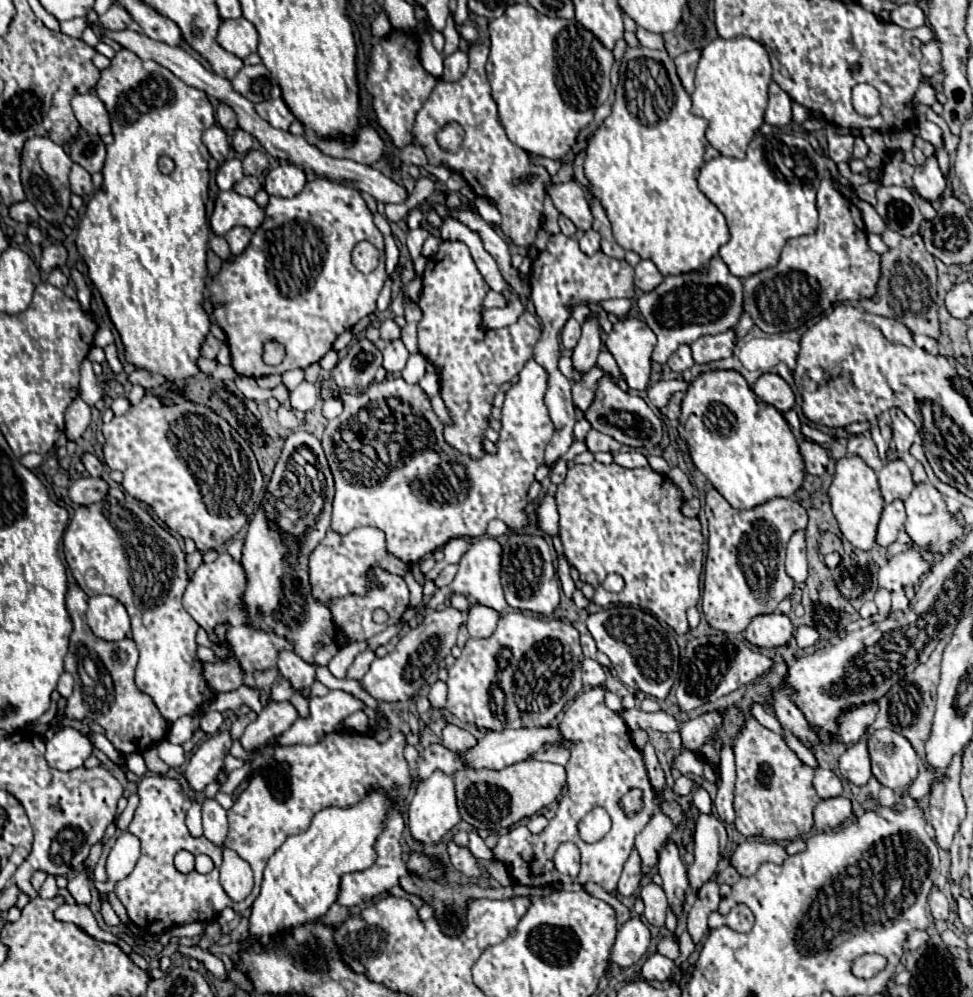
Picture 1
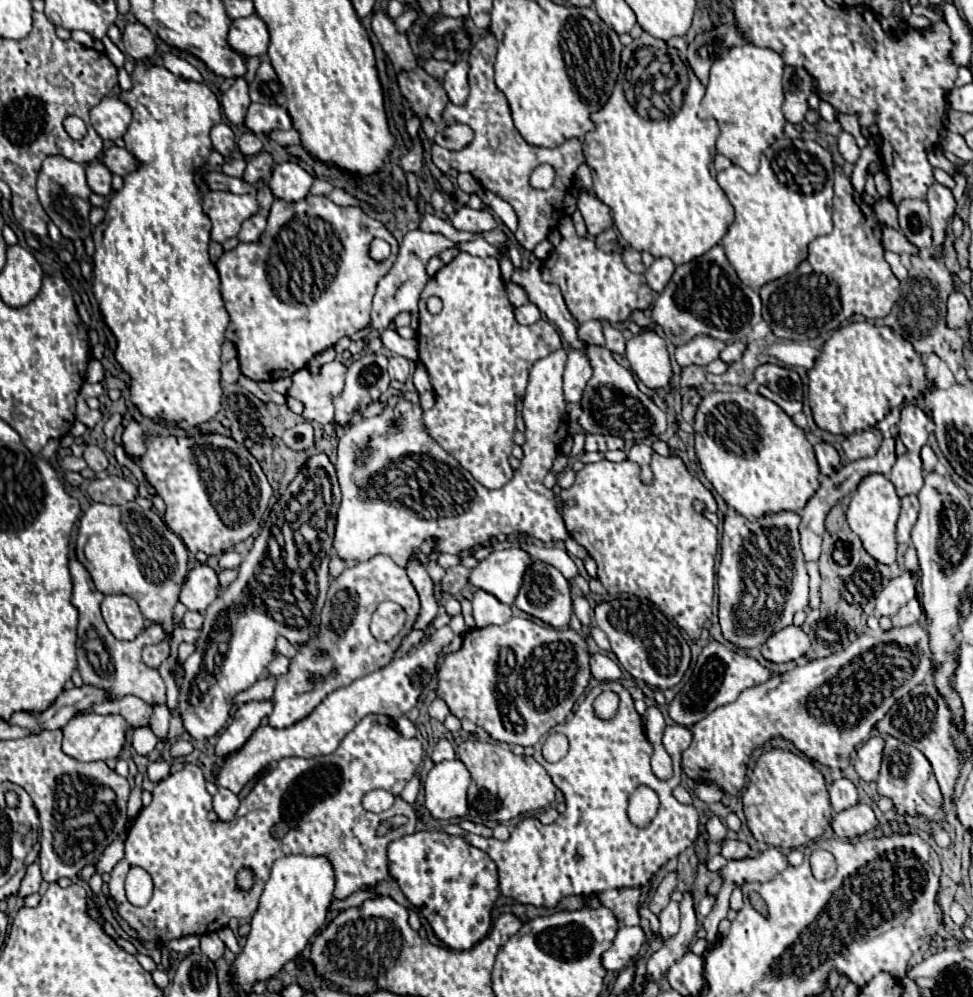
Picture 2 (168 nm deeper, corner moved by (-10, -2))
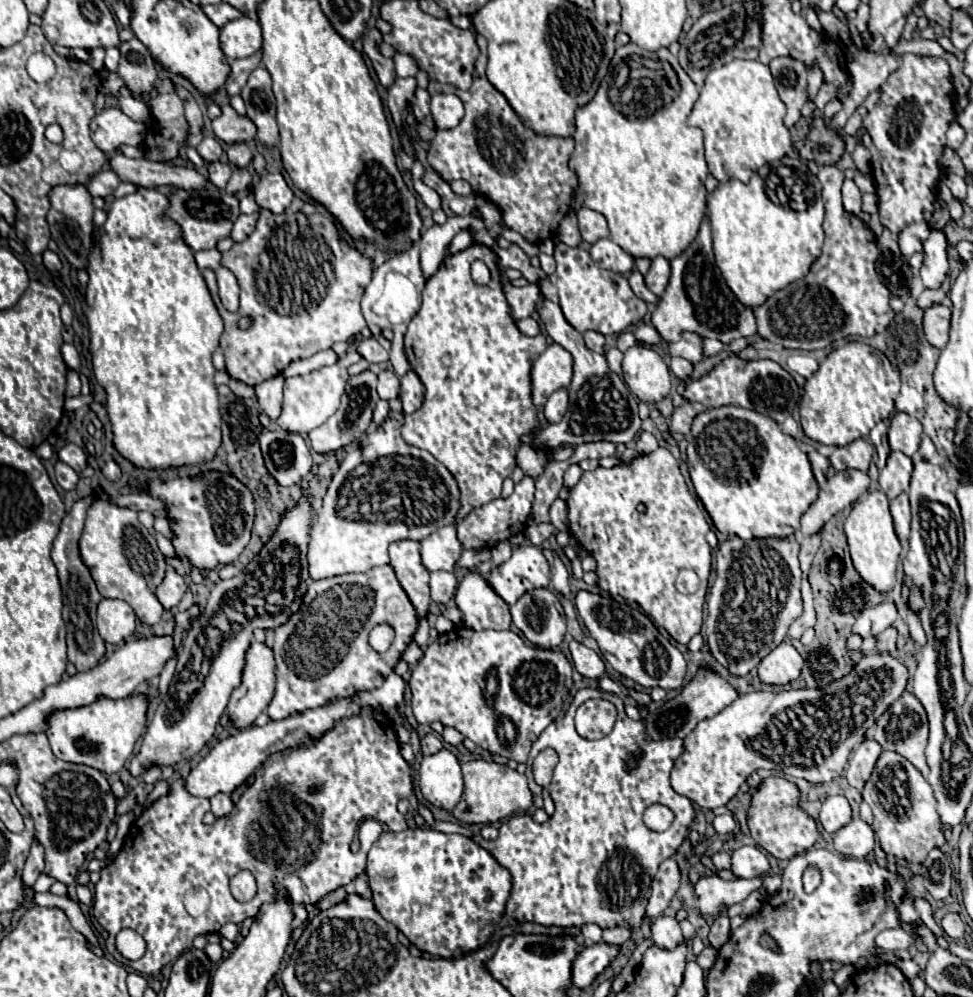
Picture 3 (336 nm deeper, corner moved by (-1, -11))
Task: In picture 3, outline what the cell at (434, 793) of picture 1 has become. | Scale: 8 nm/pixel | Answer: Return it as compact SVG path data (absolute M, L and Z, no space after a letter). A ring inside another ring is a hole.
M441 748L431 756L423 756L419 768L419 788L433 806L451 810L463 794L461 766L455 754Z

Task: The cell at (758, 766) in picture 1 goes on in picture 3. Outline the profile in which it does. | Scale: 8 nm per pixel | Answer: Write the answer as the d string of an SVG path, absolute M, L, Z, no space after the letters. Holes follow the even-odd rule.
M765 778L761 782L751 802L749 830L761 848L781 860L807 852L817 840L817 826L813 818L809 818L809 814L799 806L797 786L785 778Z

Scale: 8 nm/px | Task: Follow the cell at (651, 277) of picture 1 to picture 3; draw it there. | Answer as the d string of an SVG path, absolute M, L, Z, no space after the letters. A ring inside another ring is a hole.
M657 256L657 258L653 258L651 268L649 268L647 276L645 276L645 284L647 284L647 288L649 288L653 294L661 296L661 294L665 292L665 288L667 288L669 276L671 276L669 260L663 258L663 256Z

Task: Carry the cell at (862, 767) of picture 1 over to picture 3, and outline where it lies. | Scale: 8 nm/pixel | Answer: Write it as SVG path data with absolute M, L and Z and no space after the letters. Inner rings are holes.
M865 740L859 744L859 748L853 752L849 760L849 770L847 770L847 780L853 788L863 790L863 784L869 780L881 752L883 746L875 740Z

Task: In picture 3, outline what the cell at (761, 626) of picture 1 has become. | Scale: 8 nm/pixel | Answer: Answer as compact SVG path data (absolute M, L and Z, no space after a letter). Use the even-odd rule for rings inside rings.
M783 640L759 664L759 678L769 686L785 686L799 678L805 660L789 640Z

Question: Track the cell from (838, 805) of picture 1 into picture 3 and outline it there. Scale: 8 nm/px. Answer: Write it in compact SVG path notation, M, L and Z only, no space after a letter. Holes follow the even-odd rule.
M853 818L847 828L841 828L835 836L835 850L849 858L865 858L873 852L875 846L875 834L869 824L865 824L861 818Z

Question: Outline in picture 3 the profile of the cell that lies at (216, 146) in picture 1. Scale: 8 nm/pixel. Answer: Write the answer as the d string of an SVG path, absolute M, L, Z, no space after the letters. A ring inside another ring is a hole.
M205 136L203 142L197 146L197 152L201 154L201 158L203 158L205 162L215 162L215 160L221 158L223 148L221 148L221 144L219 144L215 138Z

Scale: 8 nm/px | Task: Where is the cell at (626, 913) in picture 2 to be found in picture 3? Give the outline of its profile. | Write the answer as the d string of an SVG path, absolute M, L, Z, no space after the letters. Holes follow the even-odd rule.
M615 928L615 930L603 930L603 942L611 944L611 946L623 946L627 940L631 938L629 928Z

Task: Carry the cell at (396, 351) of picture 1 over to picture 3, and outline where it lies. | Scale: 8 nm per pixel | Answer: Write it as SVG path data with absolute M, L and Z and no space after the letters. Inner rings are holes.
M383 370L379 374L379 384L377 384L377 392L381 400L393 400L399 396L399 376L395 376L395 372Z

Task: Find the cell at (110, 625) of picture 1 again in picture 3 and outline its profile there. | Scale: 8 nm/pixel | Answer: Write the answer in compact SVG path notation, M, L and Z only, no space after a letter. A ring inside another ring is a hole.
M103 598L97 606L97 628L105 642L119 644L135 632L135 612L125 600Z

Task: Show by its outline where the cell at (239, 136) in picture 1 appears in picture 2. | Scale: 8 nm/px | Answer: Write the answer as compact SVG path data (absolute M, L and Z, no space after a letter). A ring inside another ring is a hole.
M244 131L244 135L238 139L238 147L246 157L252 157L262 151L262 141L252 131Z

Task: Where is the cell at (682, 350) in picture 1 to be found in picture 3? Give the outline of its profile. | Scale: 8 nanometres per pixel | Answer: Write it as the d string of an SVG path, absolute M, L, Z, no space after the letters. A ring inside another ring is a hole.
M683 332L681 340L669 344L671 356L681 356L689 362L699 362L703 358L703 338L695 332Z

